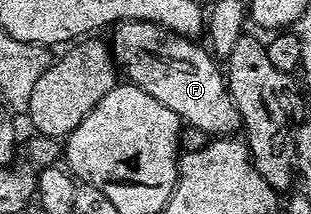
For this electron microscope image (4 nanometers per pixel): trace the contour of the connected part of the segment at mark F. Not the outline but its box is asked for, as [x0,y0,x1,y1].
[113,19,241,137]

